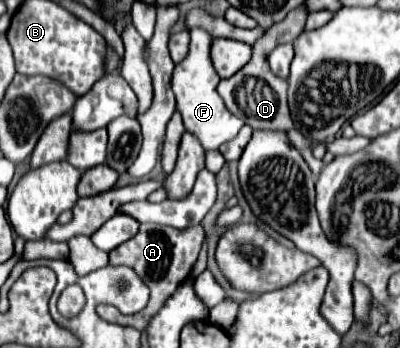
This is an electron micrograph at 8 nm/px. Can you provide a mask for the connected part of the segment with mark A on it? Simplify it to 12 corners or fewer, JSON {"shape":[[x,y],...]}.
{"shape":[[141,224],[109,252],[151,290],[133,316],[99,306],[107,322],[145,330],[189,276],[205,232]]}

